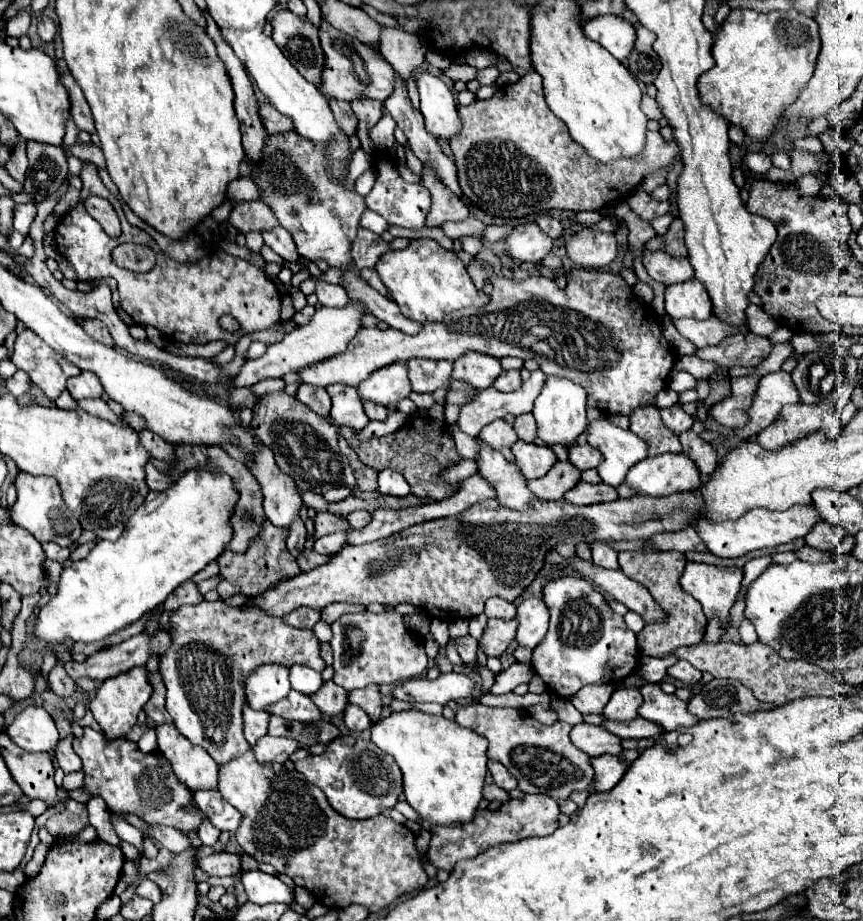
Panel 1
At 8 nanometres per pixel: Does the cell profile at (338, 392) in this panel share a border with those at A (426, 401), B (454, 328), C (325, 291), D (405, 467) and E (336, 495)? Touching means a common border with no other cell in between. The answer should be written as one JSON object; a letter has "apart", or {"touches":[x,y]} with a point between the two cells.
{"A":"apart","B":{"touches":[341,383]},"C":"apart","D":{"touches":[347,427]},"E":"apart"}

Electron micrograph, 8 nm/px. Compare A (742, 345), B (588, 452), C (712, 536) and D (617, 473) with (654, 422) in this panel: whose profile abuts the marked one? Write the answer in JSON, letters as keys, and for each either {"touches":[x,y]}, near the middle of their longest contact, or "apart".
{"A":"apart","B":"apart","C":"apart","D":{"touches":[642,439]}}

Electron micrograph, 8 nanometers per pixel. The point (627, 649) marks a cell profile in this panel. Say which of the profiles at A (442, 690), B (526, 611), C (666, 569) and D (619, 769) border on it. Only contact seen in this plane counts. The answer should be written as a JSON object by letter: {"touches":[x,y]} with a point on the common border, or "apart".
{"A":"apart","B":{"touches":[548,622]},"C":{"touches":[637,645]},"D":"apart"}

